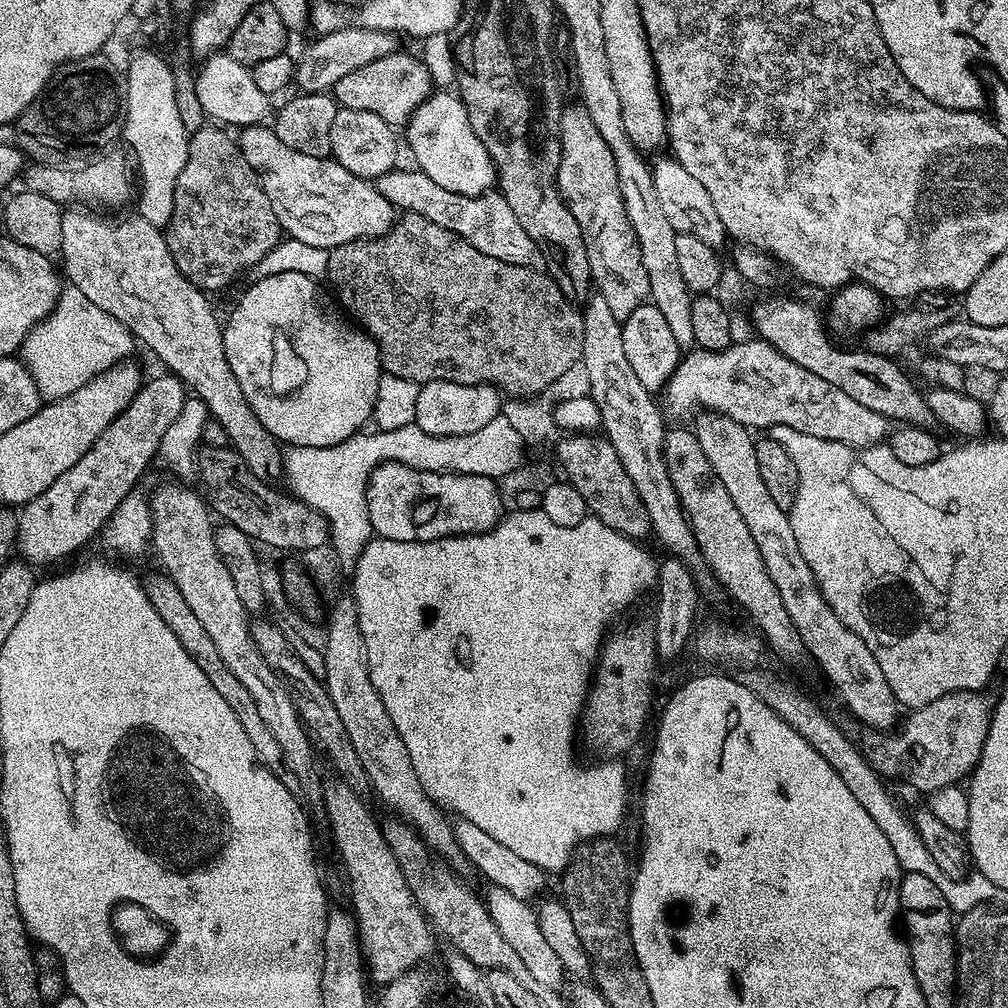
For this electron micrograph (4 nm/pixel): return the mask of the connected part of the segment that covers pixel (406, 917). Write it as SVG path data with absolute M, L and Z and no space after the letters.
M339 778L325 779L322 791L323 815L328 816L336 852L348 875L348 888L352 891L350 908L356 917L367 971L380 986L399 981L412 968L411 964L431 954L433 929L416 904L398 866L398 858L394 858L386 838L380 833L380 824L372 817L368 804Z

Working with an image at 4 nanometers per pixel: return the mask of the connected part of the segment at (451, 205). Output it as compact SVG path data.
M397 166L374 182L378 194L382 194L393 208L404 214L413 212L422 218L430 218L430 222L438 222L438 226L446 226L446 230L466 238L474 250L482 250L482 254L490 254L490 258L498 258L498 262L545 271L542 250L538 250L534 238L522 230L514 210L510 210L510 202L506 202L499 191L489 190L482 196L454 194L454 190L438 186L438 182L433 182L425 172L409 168Z

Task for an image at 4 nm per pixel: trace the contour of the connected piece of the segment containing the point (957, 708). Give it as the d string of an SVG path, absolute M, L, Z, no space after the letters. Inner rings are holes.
M988 690L951 692L926 706L909 711L898 728L900 748L908 756L896 756L896 740L892 734L869 731L862 743L864 757L881 777L889 781L905 780L910 787L923 794L931 794L942 786L960 784L963 776L965 779L980 761L986 734L992 725L997 697L990 693Z

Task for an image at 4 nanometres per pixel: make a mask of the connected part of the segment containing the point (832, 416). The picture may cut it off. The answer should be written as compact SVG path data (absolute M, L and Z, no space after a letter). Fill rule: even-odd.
M751 338L745 344L740 342L733 342L725 352L708 352L704 348L696 348L695 350L688 350L683 353L681 362L674 370L674 374L668 379L668 383L662 389L663 407L666 409L667 415L672 416L688 416L691 417L697 411L707 410L709 412L721 412L722 415L728 416L734 422L743 424L749 430L757 430L756 428L764 428L760 430L768 430L774 426L790 426L790 430L798 430L802 434L810 434L814 438L822 438L830 442L842 442L843 444L851 444L853 448L866 448L869 446L876 446L881 443L880 440L889 435L890 421L882 414L874 414L870 410L866 410L866 406L861 406L859 402L854 402L854 398L850 398L850 394L842 394L842 390L838 390L838 386L830 386L830 382L826 382L826 378L818 378L818 374L810 374L810 370L802 370L802 366L798 366L798 362L790 362L790 358L786 358L778 350L774 350L772 346L766 343L765 340L759 338Z

